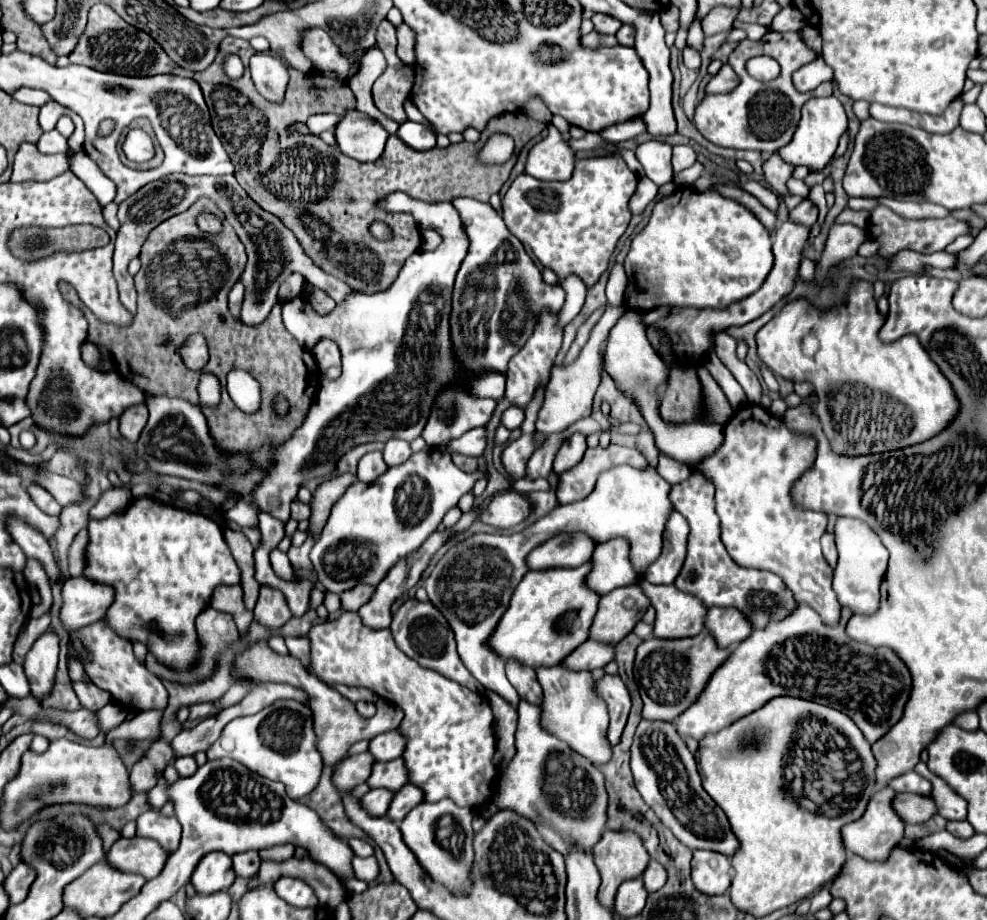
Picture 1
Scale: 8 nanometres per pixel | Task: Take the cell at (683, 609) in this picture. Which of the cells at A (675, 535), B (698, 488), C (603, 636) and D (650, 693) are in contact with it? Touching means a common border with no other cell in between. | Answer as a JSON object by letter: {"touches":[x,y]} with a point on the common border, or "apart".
{"A":{"touches":[655,583]},"B":{"touches":[690,594]},"C":{"touches":[643,593]},"D":{"touches":[677,638]}}

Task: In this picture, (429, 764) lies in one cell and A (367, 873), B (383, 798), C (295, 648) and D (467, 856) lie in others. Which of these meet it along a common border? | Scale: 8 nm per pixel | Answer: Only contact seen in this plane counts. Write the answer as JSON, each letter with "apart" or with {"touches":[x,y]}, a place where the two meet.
{"A":"apart","B":"apart","C":{"touches":[309,650]},"D":{"touches":[451,800]}}

